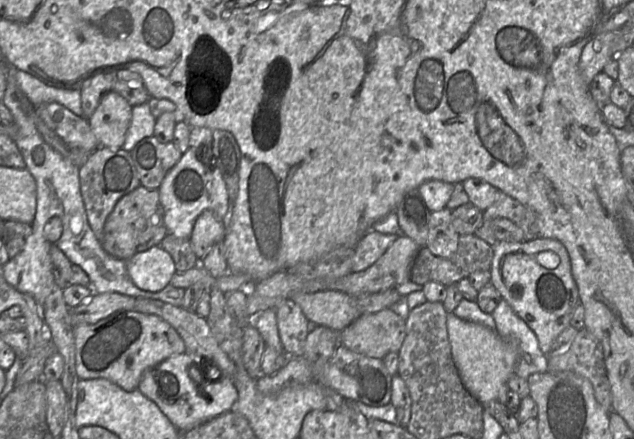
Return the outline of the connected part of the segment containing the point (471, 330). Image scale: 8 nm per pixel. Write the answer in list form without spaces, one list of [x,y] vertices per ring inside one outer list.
[[[454,312],[447,314],[447,329],[453,360],[466,390],[481,404],[501,400],[510,376],[515,373],[516,347],[495,330],[460,319]]]

